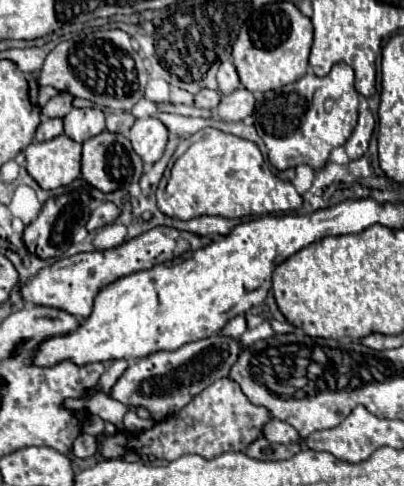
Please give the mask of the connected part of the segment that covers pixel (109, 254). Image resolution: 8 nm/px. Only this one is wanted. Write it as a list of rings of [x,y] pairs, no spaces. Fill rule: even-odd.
[[[155,227],[147,233],[141,233],[139,237],[131,239],[131,241],[125,241],[119,247],[105,249],[105,251],[97,249],[97,251],[91,251],[91,253],[77,253],[73,257],[59,259],[49,267],[43,267],[33,279],[29,279],[27,283],[23,283],[19,287],[21,299],[25,303],[61,309],[61,311],[67,311],[69,315],[87,319],[93,313],[93,301],[95,301],[95,297],[101,289],[105,289],[107,285],[115,283],[117,279],[121,279],[125,275],[145,271],[145,269],[155,267],[157,263],[165,263],[165,261],[173,259],[173,249],[177,247],[179,237],[187,239],[191,249],[199,249],[201,245],[205,245],[193,233],[177,231],[177,229],[171,229],[171,227]]]

